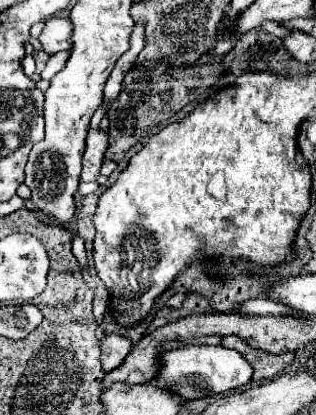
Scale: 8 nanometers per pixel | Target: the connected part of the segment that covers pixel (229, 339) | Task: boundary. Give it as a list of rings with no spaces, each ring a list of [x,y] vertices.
[[[235,335],[222,337],[221,345],[237,350],[253,366],[253,380],[255,382],[261,382],[261,380],[277,376],[295,358],[293,352],[272,355],[258,349],[253,349],[246,341]]]

